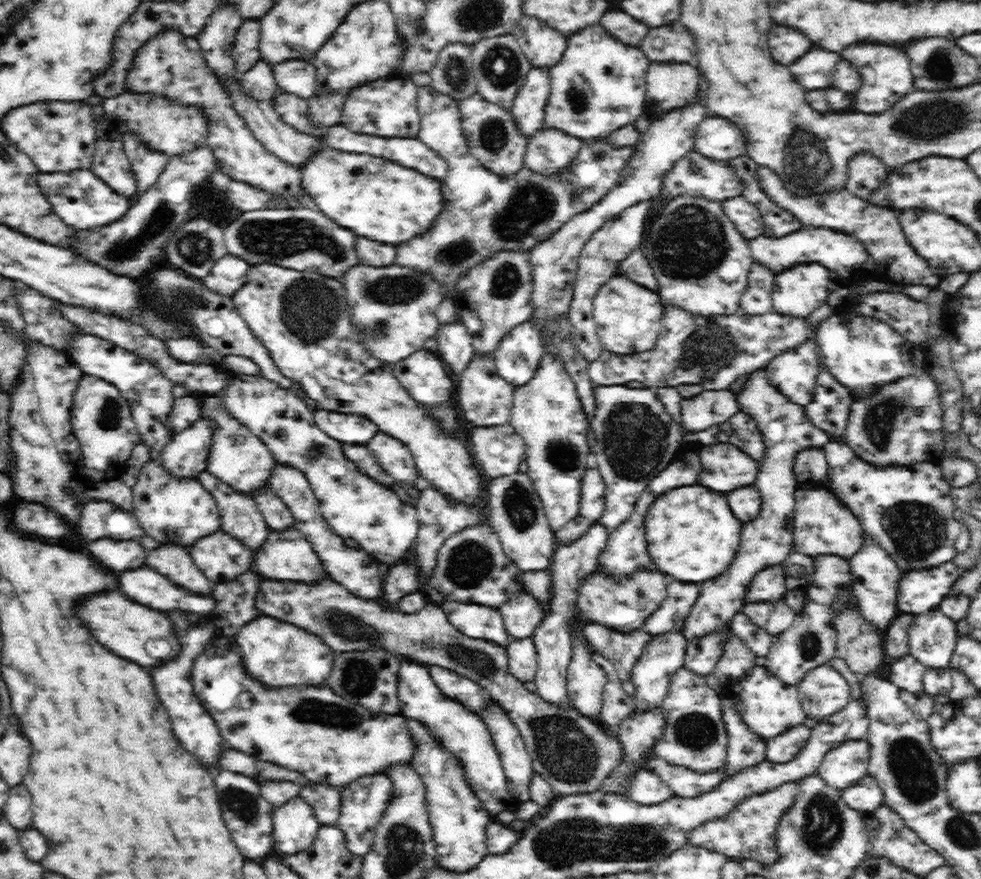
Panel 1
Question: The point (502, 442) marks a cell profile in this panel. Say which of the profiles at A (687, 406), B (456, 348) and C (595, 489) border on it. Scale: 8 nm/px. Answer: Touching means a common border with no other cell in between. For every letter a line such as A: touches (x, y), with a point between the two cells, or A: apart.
A: apart
B: apart
C: apart

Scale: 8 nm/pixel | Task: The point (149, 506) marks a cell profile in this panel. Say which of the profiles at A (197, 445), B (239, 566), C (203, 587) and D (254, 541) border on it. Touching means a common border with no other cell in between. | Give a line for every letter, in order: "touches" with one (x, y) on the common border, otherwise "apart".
A: touches (171, 470)
B: touches (201, 535)
C: touches (173, 544)
D: touches (213, 497)

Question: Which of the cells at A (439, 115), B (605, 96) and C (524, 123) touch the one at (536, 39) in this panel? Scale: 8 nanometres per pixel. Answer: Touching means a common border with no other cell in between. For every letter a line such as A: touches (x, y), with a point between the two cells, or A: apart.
A: apart
B: touches (562, 52)
C: touches (539, 66)

